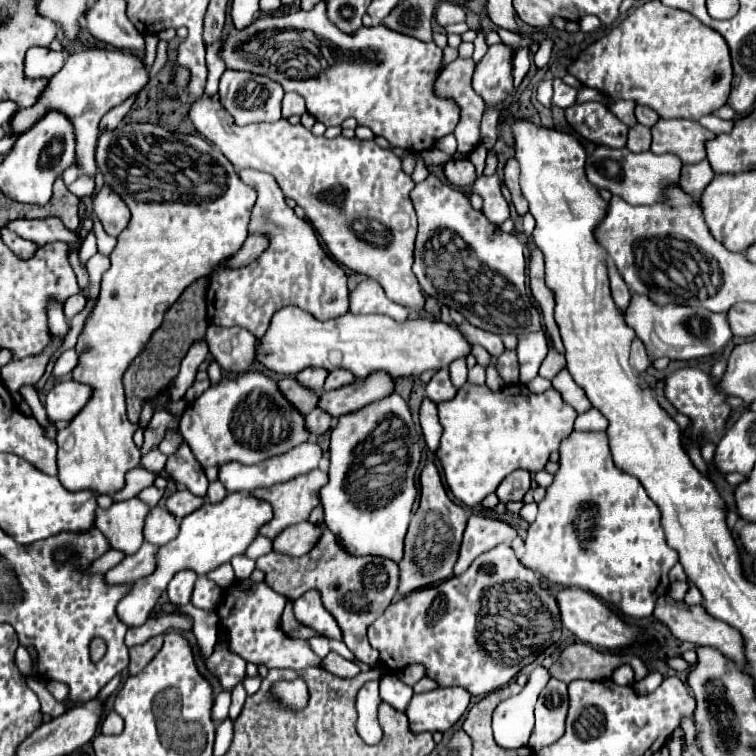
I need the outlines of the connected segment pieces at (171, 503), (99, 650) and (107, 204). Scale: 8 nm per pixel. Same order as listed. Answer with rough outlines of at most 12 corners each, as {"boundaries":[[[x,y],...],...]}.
{"boundaries":[[[176,491],[166,509],[184,519],[204,505],[204,497],[190,491]],[[100,638],[90,644],[92,661],[99,661],[106,652],[106,644]],[[108,185],[94,197],[104,231],[118,237],[130,221],[126,203]]]}

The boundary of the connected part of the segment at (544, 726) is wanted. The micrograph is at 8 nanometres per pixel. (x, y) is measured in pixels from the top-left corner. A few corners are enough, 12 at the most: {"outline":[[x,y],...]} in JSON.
{"outline":[[550,679],[536,703],[528,747],[540,751],[564,733],[566,685]]}

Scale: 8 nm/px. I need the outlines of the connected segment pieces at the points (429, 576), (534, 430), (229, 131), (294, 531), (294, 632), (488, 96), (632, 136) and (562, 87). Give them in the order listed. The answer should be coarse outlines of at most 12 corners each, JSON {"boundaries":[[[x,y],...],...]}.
{"boundaries":[[[420,473],[398,595],[452,577],[466,511]],[[466,383],[436,455],[468,507],[542,471],[578,415],[560,391]],[[188,119],[236,169],[270,173],[338,263],[424,309],[414,181],[374,141]],[[308,521],[286,527],[272,549],[302,557],[314,547],[324,525]],[[292,601],[282,611],[282,631],[292,639],[310,639],[312,629],[292,615]],[[498,43],[476,65],[482,145],[496,143],[500,106],[514,91],[514,49]],[[642,123],[630,127],[630,151],[648,151],[650,127]],[[554,79],[552,105],[576,105],[576,89]]]}

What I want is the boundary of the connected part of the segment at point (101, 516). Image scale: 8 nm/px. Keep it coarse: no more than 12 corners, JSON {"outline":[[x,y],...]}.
{"outline":[[140,499],[98,507],[110,549],[134,555],[150,507]]}

